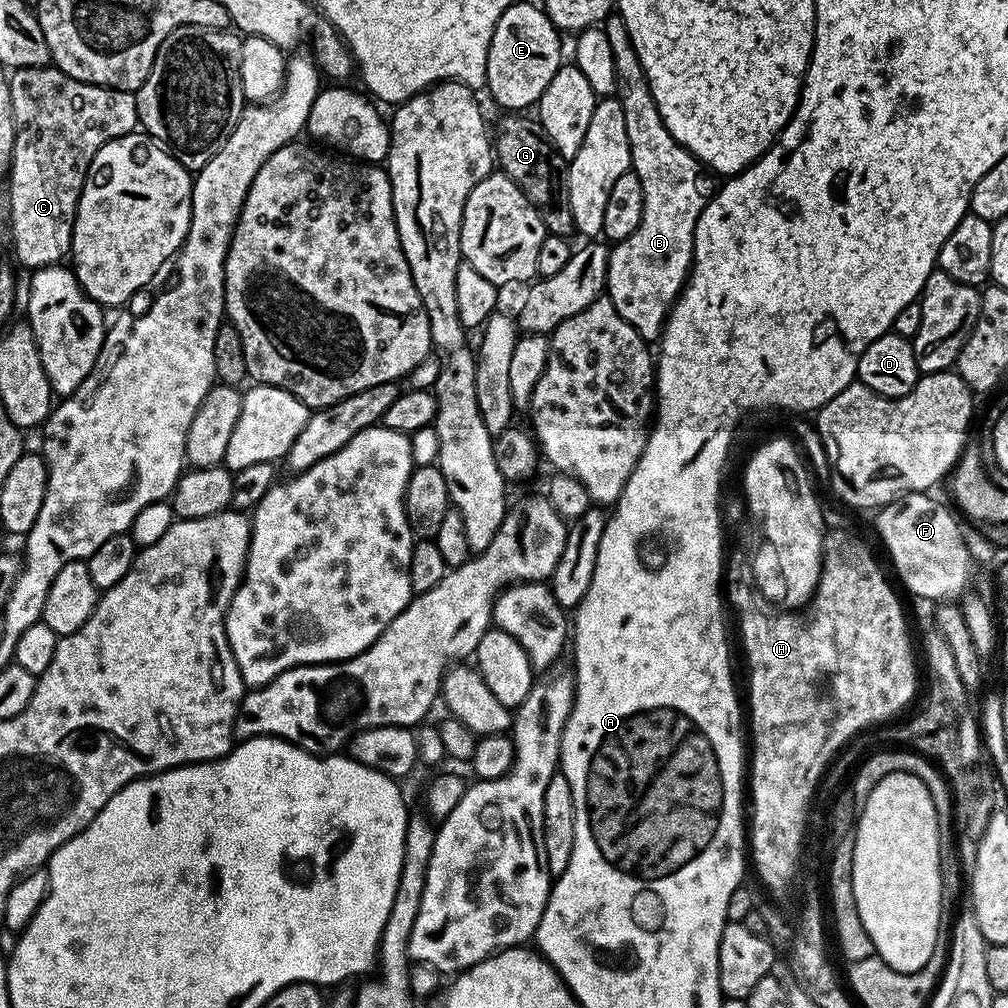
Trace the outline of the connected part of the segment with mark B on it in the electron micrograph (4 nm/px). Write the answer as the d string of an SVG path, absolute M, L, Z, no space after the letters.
M613 14L602 25L606 38L610 38L610 50L614 50L614 74L616 75L615 99L622 102L622 114L626 117L626 138L630 142L632 155L631 171L638 174L638 182L642 182L642 222L638 222L638 230L630 234L630 238L615 241L608 254L608 282L606 298L614 302L614 310L638 330L638 334L646 342L659 341L664 330L664 321L668 319L668 311L672 309L680 291L694 268L694 249L696 246L696 223L706 203L706 195L700 189L700 172L702 165L690 150L686 150L666 130L666 122L662 122L662 114L658 114L658 106L650 94L650 82L646 78L646 70L642 70L642 62L632 45L630 34L626 30L626 22Z

